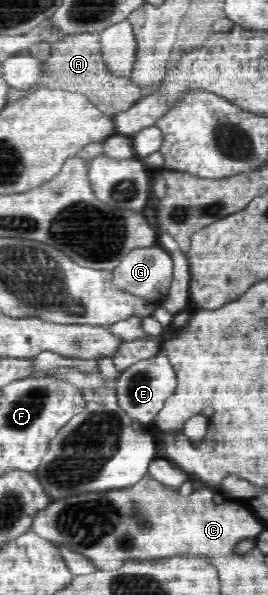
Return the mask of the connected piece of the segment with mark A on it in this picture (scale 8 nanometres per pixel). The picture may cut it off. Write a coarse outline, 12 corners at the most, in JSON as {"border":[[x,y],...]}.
{"border":[[98,33],[51,43],[44,85],[111,118],[143,97],[105,65]]}

